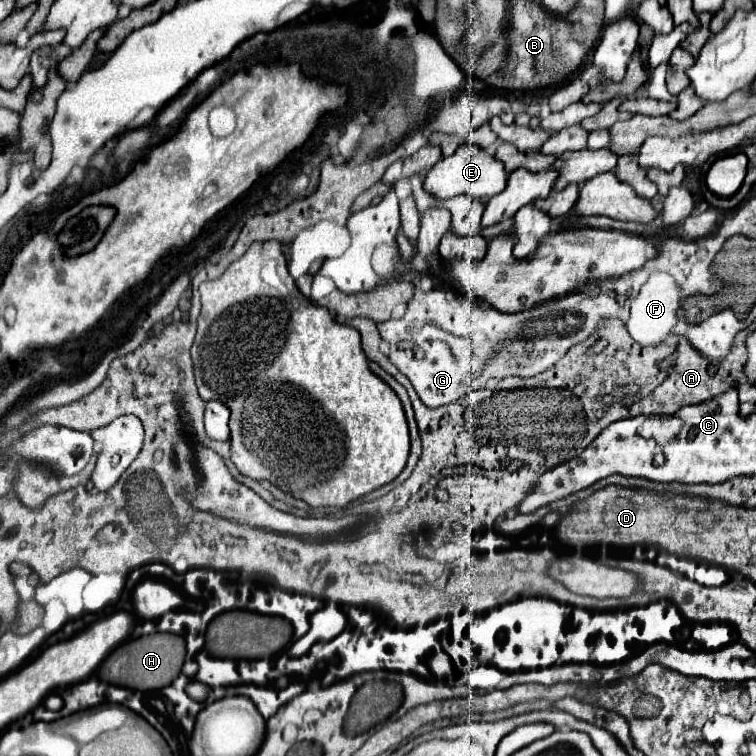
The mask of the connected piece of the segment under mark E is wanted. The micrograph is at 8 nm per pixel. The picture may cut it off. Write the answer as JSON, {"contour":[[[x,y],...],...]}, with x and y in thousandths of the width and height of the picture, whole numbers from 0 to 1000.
{"contour":[[[615,190],[594,209],[581,212],[565,228],[565,235],[562,235],[562,251],[575,257],[583,265],[591,265],[591,262],[599,262],[607,257],[620,257],[620,259],[644,265],[644,259],[649,262],[649,259],[660,257],[668,249],[668,243],[671,243],[671,228],[668,228],[665,217],[628,190]]]}

